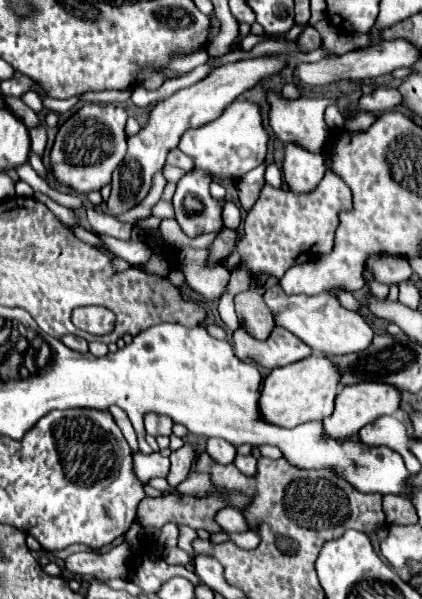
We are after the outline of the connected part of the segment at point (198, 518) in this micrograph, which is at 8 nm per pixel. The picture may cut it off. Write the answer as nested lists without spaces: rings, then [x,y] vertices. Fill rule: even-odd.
[[[166,493],[156,499],[145,497],[138,505],[136,519],[143,529],[149,527],[162,527],[166,523],[176,525],[188,525],[192,529],[206,529],[210,533],[222,531],[222,527],[216,523],[216,513],[224,509],[226,497],[214,493],[208,497],[190,497],[190,495],[178,495]]]

